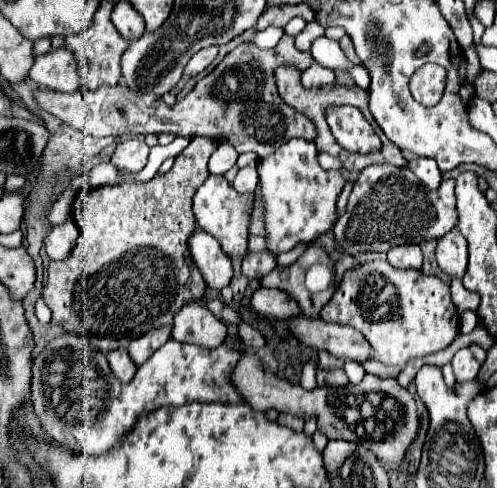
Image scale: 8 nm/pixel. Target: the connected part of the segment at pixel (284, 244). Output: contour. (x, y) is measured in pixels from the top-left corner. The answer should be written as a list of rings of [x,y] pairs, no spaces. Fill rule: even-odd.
[[[290,139],[274,155],[258,161],[264,197],[268,251],[290,251],[298,241],[314,241],[336,223],[336,197],[344,187],[340,171],[324,171],[316,161],[316,145],[308,139]]]

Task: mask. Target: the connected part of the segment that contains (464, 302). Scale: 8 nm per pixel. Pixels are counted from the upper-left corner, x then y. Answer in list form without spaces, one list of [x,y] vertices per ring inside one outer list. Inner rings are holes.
[[[452,279],[452,301],[456,305],[458,311],[466,311],[466,309],[478,309],[480,305],[480,295],[466,291],[460,279]]]

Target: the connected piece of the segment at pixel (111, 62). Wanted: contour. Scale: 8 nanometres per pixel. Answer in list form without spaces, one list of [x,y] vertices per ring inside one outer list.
[[[102,1],[90,29],[86,29],[82,33],[76,33],[72,37],[66,37],[66,47],[76,53],[78,61],[85,62],[85,68],[78,68],[78,74],[85,81],[86,87],[92,91],[98,89],[98,87],[104,87],[104,85],[108,85],[108,87],[118,85],[120,77],[122,77],[120,59],[122,59],[122,55],[128,47],[128,41],[112,25],[112,21],[110,21],[112,11],[114,11],[114,3],[112,1]]]

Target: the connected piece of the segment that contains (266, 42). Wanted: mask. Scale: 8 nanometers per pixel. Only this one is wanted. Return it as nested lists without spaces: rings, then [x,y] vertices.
[[[266,27],[266,29],[258,31],[258,35],[254,37],[254,43],[258,43],[258,47],[274,47],[282,35],[284,35],[284,29]]]

